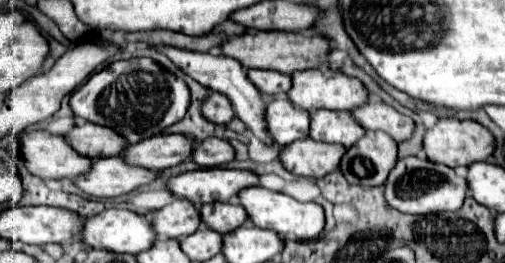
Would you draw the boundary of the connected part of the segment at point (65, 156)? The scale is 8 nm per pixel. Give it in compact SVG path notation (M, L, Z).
M24 131L20 151L26 169L42 179L74 179L92 169L92 159L76 153L66 137L48 131Z

